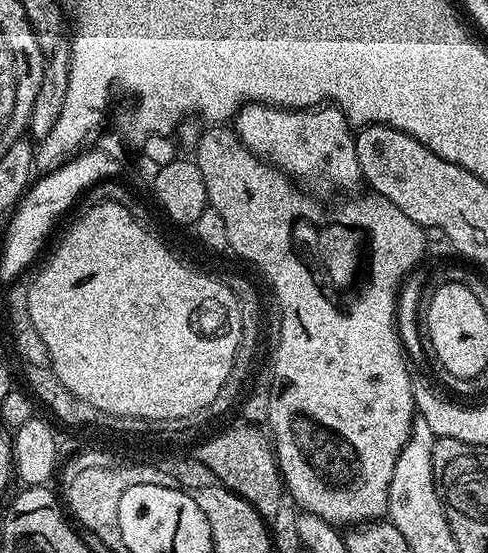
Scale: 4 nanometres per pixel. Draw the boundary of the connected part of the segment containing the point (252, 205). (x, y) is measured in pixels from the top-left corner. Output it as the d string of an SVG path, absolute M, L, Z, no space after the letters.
M209 125L197 139L197 155L195 161L199 165L199 173L203 173L203 185L207 185L209 206L223 217L223 225L227 229L227 241L232 254L242 255L246 264L260 261L261 267L273 275L273 283L277 283L277 292L281 294L281 307L284 308L284 330L281 331L281 346L272 352L271 358L277 363L276 394L273 395L272 416L267 420L271 432L271 442L277 453L277 464L281 476L285 478L285 488L293 497L301 511L310 511L323 521L332 523L337 529L345 529L350 525L369 525L380 520L389 509L389 490L391 489L391 473L395 473L395 461L407 441L413 428L415 408L413 405L414 376L409 376L410 360L404 347L401 346L399 334L399 292L405 274L425 255L426 228L420 227L407 213L402 213L387 201L387 197L376 193L345 197L342 203L334 205L330 211L324 211L309 195L304 195L302 188L279 167L259 158L237 136L236 130L229 125Z

